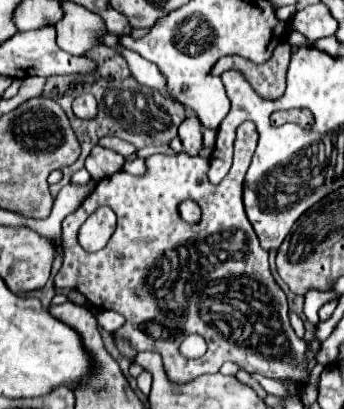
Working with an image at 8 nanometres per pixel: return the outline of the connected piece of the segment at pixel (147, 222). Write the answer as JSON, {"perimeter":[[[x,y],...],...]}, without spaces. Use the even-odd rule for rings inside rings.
{"perimeter":[[[252,122],[240,124],[234,144],[234,164],[220,184],[208,180],[208,160],[188,156],[184,152],[166,156],[154,154],[146,158],[146,176],[132,176],[116,172],[96,182],[94,192],[62,222],[64,264],[54,278],[56,288],[82,292],[96,308],[114,310],[126,318],[124,326],[114,332],[114,338],[128,340],[136,352],[160,352],[166,374],[172,382],[190,382],[202,374],[216,374],[224,362],[234,362],[248,374],[262,374],[272,380],[292,380],[300,386],[308,384],[310,370],[306,360],[306,342],[300,340],[288,318],[288,300],[284,290],[276,284],[268,266],[268,252],[260,248],[258,236],[246,218],[242,204],[244,174],[256,150],[256,128]],[[184,200],[194,200],[202,208],[202,220],[188,224],[180,218],[178,206]],[[110,206],[118,216],[118,228],[100,252],[86,252],[80,248],[76,236],[84,220],[98,208]],[[200,334],[208,342],[208,352],[202,358],[184,358],[180,344],[186,336]]]}

